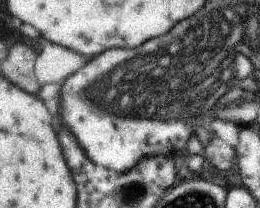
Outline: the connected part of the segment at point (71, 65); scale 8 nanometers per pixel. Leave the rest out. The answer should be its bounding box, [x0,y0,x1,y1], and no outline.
[35,39,85,85]

